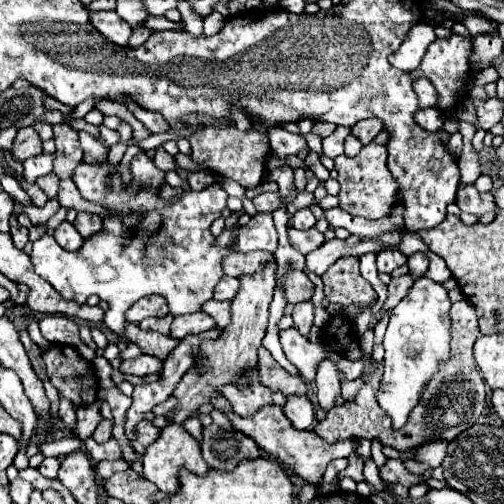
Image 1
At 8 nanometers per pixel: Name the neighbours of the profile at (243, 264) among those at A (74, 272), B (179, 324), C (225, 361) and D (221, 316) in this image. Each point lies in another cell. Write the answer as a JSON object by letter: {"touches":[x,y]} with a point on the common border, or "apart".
{"A":{"touches":[241,252]},"B":"apart","C":{"touches":[257,269]},"D":"apart"}

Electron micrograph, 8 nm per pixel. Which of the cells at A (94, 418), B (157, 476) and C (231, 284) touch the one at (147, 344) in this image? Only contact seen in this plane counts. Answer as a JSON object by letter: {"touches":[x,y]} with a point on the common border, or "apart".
{"A":"apart","B":"apart","C":"apart"}

